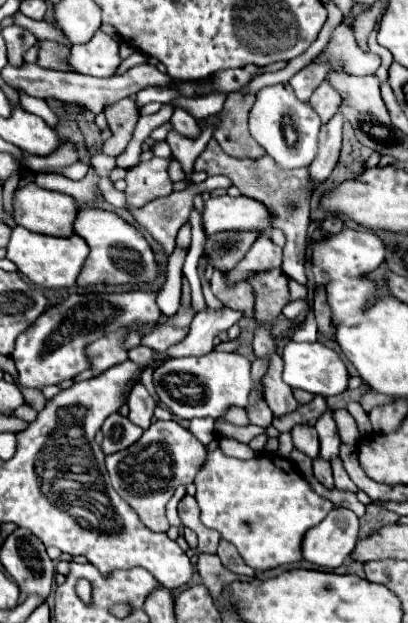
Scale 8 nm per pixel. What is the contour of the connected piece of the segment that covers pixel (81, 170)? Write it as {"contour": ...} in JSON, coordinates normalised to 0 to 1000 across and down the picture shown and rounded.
{"contour":[[[189,260],[189,263],[169,266],[169,270],[159,270],[159,276],[150,276],[150,279],[164,283],[164,286],[174,286],[174,289],[199,289],[213,279],[213,270],[218,266],[208,260]]]}

